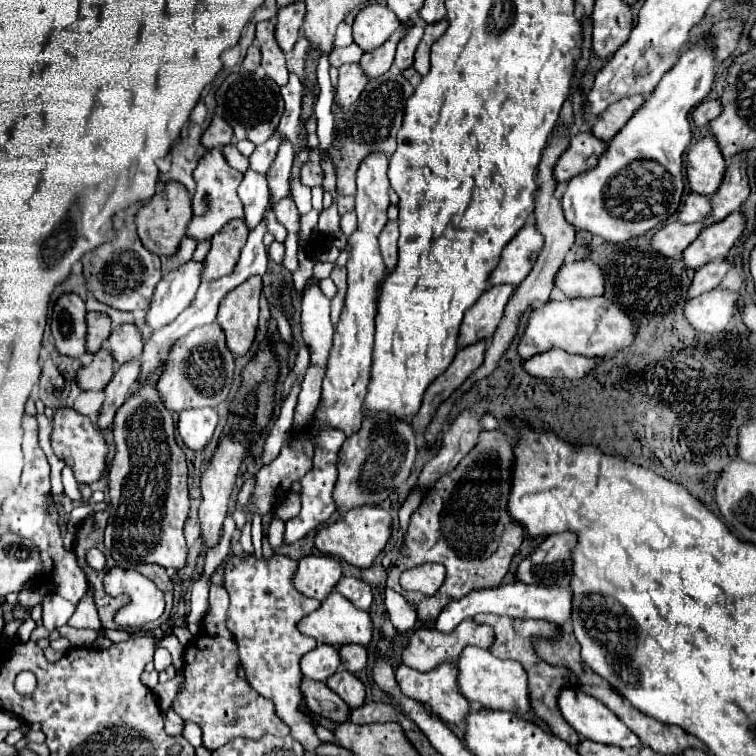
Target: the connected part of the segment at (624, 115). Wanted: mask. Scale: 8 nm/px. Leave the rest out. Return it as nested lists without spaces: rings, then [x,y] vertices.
[[[630,96],[624,100],[618,100],[614,104],[610,104],[596,120],[596,124],[592,126],[592,134],[604,142],[608,142],[628,120],[630,116],[644,104],[642,96]]]

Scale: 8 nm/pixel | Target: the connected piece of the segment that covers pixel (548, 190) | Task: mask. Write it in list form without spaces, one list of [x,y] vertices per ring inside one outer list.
[[[558,128],[558,130],[554,130],[554,134],[552,134],[552,138],[550,138],[550,142],[548,142],[548,146],[546,146],[546,150],[544,150],[544,154],[542,154],[542,160],[540,160],[540,166],[538,166],[538,174],[536,174],[538,190],[536,190],[534,220],[536,220],[536,228],[538,228],[538,232],[544,236],[544,248],[540,250],[540,254],[538,254],[538,258],[536,258],[536,264],[534,264],[534,268],[530,270],[530,274],[520,282],[520,286],[514,290],[512,298],[510,298],[510,302],[506,304],[504,318],[502,318],[502,322],[498,324],[498,328],[496,328],[496,332],[494,332],[494,338],[492,338],[492,344],[490,344],[488,350],[486,350],[484,364],[478,368],[478,372],[474,372],[474,374],[470,376],[468,382],[464,382],[464,384],[460,386],[460,390],[458,390],[452,398],[460,396],[460,394],[462,394],[466,388],[470,388],[476,380],[488,376],[488,374],[496,368],[500,356],[506,352],[506,348],[510,346],[510,342],[512,342],[512,338],[514,338],[514,334],[516,334],[518,316],[520,316],[526,308],[536,306],[536,304],[544,304],[544,302],[550,300],[550,292],[554,290],[554,276],[556,276],[558,268],[562,266],[562,262],[564,262],[568,250],[572,248],[572,244],[574,244],[574,232],[576,232],[574,226],[570,226],[570,224],[566,222],[566,218],[564,218],[564,214],[562,214],[562,206],[560,206],[560,202],[554,200],[554,196],[552,196],[552,192],[554,192],[554,188],[556,188],[556,186],[554,186],[554,178],[552,178],[554,160],[560,158],[560,154],[568,148],[568,144],[570,144],[570,134],[568,134],[568,130],[566,130],[566,128]]]

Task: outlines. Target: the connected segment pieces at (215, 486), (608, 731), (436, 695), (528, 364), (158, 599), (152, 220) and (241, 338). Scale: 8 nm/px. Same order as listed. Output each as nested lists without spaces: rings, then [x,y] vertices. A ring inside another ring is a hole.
[[[224,436],[220,446],[216,448],[206,472],[202,474],[202,504],[200,504],[200,526],[202,526],[202,538],[206,542],[206,546],[214,546],[218,544],[220,536],[222,536],[222,522],[226,518],[228,512],[228,502],[230,502],[230,494],[234,488],[234,478],[236,472],[240,468],[242,458],[248,454],[248,446],[244,438],[230,438]]]
[[[564,688],[558,694],[558,708],[560,708],[564,720],[582,738],[588,738],[588,740],[594,740],[594,742],[602,742],[602,744],[614,744],[614,746],[620,746],[620,748],[628,748],[628,746],[638,746],[640,744],[638,736],[634,732],[630,732],[630,728],[608,706],[604,706],[600,700],[584,694],[578,688]]]
[[[442,662],[440,666],[436,666],[434,670],[430,672],[416,672],[416,670],[410,670],[408,666],[400,664],[396,668],[396,680],[400,684],[400,688],[404,690],[406,696],[414,698],[414,700],[420,700],[424,704],[430,704],[432,712],[442,718],[446,724],[456,724],[460,726],[468,714],[468,700],[462,698],[458,686],[456,686],[456,666],[450,664],[450,662]]]
[[[548,350],[524,360],[522,368],[536,378],[582,378],[596,366],[598,358],[582,358],[564,350]]]
[[[118,566],[110,568],[104,576],[104,588],[110,596],[130,596],[130,602],[116,612],[116,624],[148,624],[164,612],[162,590],[136,570],[122,570]]]
[[[168,182],[166,188],[160,194],[154,194],[148,206],[142,206],[136,214],[136,226],[138,226],[138,236],[144,244],[146,250],[158,254],[158,256],[172,256],[176,254],[180,242],[186,236],[186,228],[192,220],[192,200],[186,188],[178,182]]]
[[[254,276],[234,288],[220,302],[218,324],[226,334],[226,346],[232,354],[242,356],[250,350],[256,324],[258,324],[258,300],[262,294],[262,278]]]

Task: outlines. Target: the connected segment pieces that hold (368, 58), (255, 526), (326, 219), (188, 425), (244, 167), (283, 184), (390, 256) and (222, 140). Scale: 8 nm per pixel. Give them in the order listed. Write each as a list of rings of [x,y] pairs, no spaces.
[[[408,20],[404,26],[400,26],[400,28],[384,42],[384,46],[380,46],[380,48],[376,48],[376,50],[372,50],[372,52],[364,52],[364,56],[362,56],[362,60],[360,60],[358,64],[362,66],[362,70],[364,70],[364,74],[366,74],[368,78],[378,78],[378,76],[382,76],[384,72],[390,70],[390,66],[392,66],[392,62],[394,62],[396,46],[398,46],[398,42],[404,38],[406,30],[408,30],[412,24],[414,24],[414,22]]]
[[[256,514],[252,516],[252,543],[254,554],[262,556],[262,518]]]
[[[330,207],[320,214],[318,219],[318,233],[329,235],[340,229],[340,216],[337,207]]]
[[[214,408],[186,410],[178,418],[178,432],[190,450],[202,450],[214,434],[218,414]]]
[[[224,148],[224,156],[232,168],[245,173],[249,168],[249,159],[244,158],[236,148]]]
[[[282,142],[280,150],[278,150],[278,158],[274,160],[274,166],[270,166],[270,170],[266,172],[268,178],[268,188],[272,194],[272,204],[268,206],[268,212],[274,210],[276,202],[280,202],[282,198],[290,196],[290,168],[292,168],[292,158],[294,158],[294,148],[290,146],[290,142]]]
[[[388,222],[380,234],[380,254],[386,264],[386,274],[392,274],[398,262],[398,236],[400,232],[396,222]]]
[[[214,116],[210,126],[206,128],[206,132],[202,134],[202,144],[210,150],[210,148],[220,148],[232,142],[232,126],[222,118],[222,116]]]

